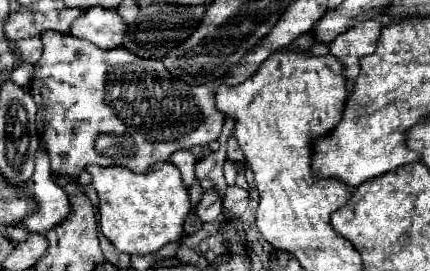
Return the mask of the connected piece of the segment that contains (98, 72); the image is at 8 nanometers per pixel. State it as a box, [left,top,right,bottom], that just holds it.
[31,31,225,177]

